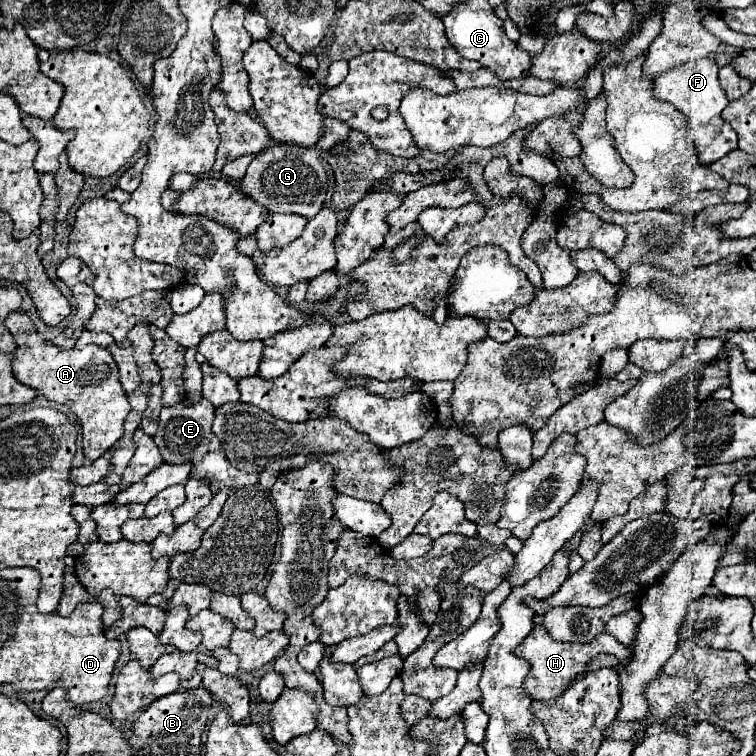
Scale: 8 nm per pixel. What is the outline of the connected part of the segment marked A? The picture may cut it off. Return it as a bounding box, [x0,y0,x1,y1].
[4,312,130,460]

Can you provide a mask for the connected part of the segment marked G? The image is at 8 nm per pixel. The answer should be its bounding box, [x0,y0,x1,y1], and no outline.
[240,144,328,218]

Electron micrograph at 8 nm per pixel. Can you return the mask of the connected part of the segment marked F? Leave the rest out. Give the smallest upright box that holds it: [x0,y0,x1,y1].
[654,58,738,164]

